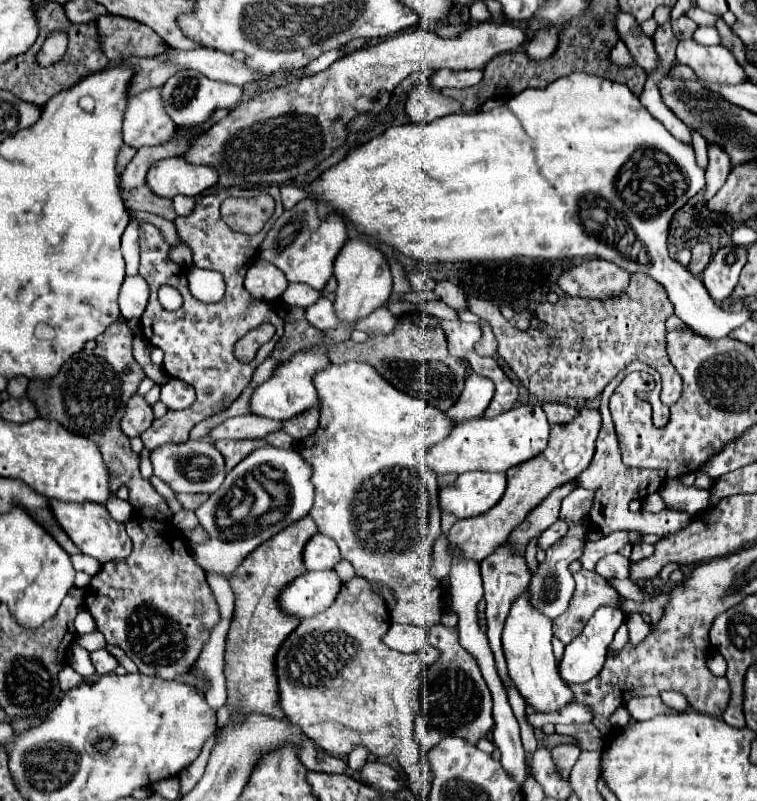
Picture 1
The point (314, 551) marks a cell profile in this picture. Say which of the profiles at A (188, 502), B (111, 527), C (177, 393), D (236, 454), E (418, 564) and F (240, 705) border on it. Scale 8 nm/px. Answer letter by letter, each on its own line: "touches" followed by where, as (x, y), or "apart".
A: apart
B: apart
C: apart
D: apart
E: touches (333, 541)
F: touches (303, 552)

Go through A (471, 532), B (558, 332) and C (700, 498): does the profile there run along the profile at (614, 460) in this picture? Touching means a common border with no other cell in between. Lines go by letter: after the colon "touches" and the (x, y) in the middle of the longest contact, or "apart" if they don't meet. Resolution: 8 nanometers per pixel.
A: touches (595, 444)
B: touches (649, 367)
C: touches (679, 511)

